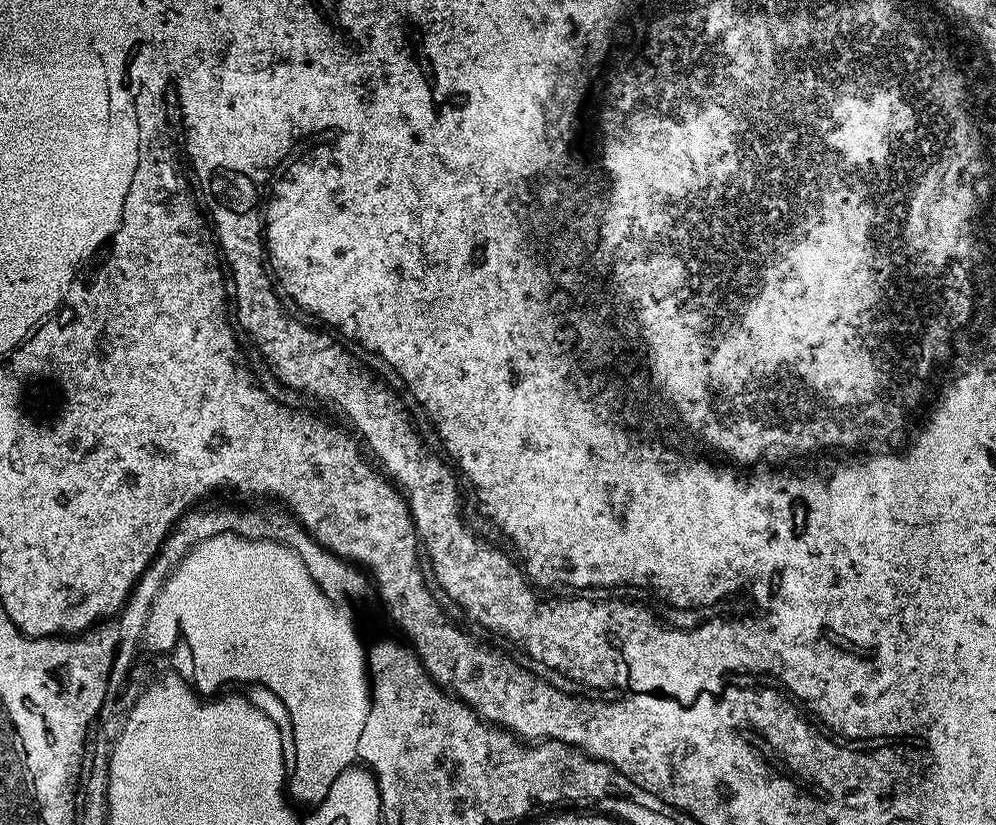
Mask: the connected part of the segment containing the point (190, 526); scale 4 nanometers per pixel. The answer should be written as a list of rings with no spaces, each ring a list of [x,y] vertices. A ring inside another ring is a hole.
[[[193,510],[180,517],[180,521],[176,523],[176,527],[164,539],[164,544],[161,546],[159,554],[152,559],[152,565],[165,568],[167,572],[171,573],[176,564],[184,559],[184,555],[200,543],[202,536],[203,538],[214,538],[223,532],[240,534],[248,530],[244,529],[248,527],[252,527],[256,531],[253,533],[263,534],[267,539],[279,540],[287,544],[288,547],[297,550],[303,549],[303,544],[306,542],[309,543],[310,540],[308,533],[301,528],[300,524],[291,515],[288,515],[285,511],[279,511],[270,513],[268,520],[263,520],[256,512],[212,512],[209,516],[203,516],[200,510]]]

